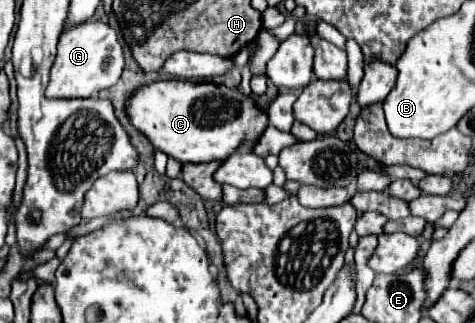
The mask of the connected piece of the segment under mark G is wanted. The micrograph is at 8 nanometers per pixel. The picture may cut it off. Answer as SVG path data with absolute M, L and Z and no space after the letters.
M86 21L60 35L58 55L50 71L46 97L60 97L60 99L96 97L98 91L116 85L122 67L124 67L124 51L116 31L102 21Z

